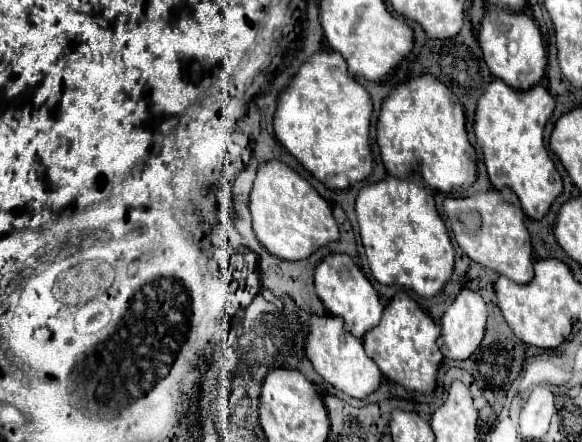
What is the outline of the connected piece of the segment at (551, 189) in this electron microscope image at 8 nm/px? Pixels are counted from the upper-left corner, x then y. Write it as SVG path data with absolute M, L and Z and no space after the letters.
M493 79L481 93L481 101L477 101L473 131L483 151L489 181L495 189L511 187L519 197L523 213L531 219L541 219L563 189L561 175L543 145L543 129L553 109L555 101L545 87L533 85L527 91L519 91L501 79Z

